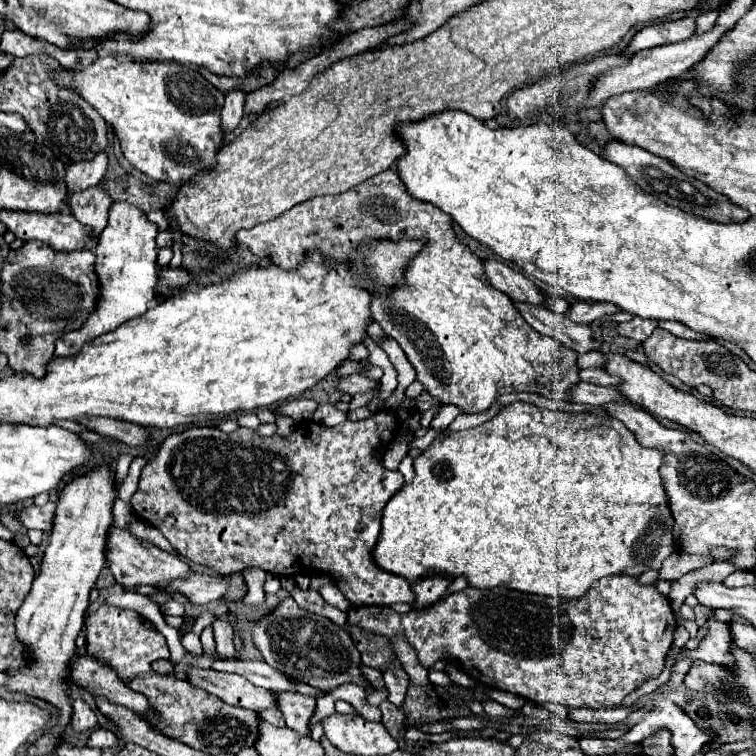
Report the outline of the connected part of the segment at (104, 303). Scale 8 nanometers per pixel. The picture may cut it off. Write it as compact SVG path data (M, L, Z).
M114 202L110 208L108 226L100 234L100 246L96 246L96 276L100 282L100 302L96 310L88 316L88 322L80 330L64 334L56 342L56 356L76 358L82 344L90 342L106 332L112 332L120 324L144 314L154 304L154 286L156 286L156 238L158 228L146 220L142 208L136 208L126 202Z

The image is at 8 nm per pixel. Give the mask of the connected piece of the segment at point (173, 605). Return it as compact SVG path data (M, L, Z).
M166 600L162 606L160 606L160 612L164 616L184 616L184 606L178 604L176 600Z

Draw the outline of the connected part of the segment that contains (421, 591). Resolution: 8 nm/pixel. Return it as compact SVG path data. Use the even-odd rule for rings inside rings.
M430 576L430 578L422 578L418 582L412 584L412 590L416 594L416 604L418 606L430 606L434 604L448 588L452 580L448 580L446 576Z

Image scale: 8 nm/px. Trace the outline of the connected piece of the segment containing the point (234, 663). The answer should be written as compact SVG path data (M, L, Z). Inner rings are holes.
M216 658L212 662L214 670L220 672L234 672L244 678L248 678L252 684L262 686L266 690L296 690L296 684L290 682L284 674L280 674L276 668L268 666L262 660L240 660L240 658Z

